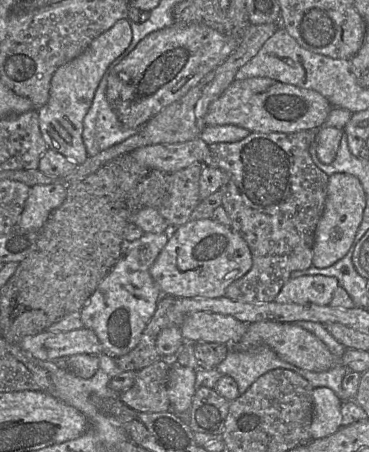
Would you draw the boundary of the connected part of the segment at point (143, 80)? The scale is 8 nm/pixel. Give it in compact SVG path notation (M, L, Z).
M204 24L172 25L154 31L111 69L106 99L125 127L140 128L221 65L239 42Z

